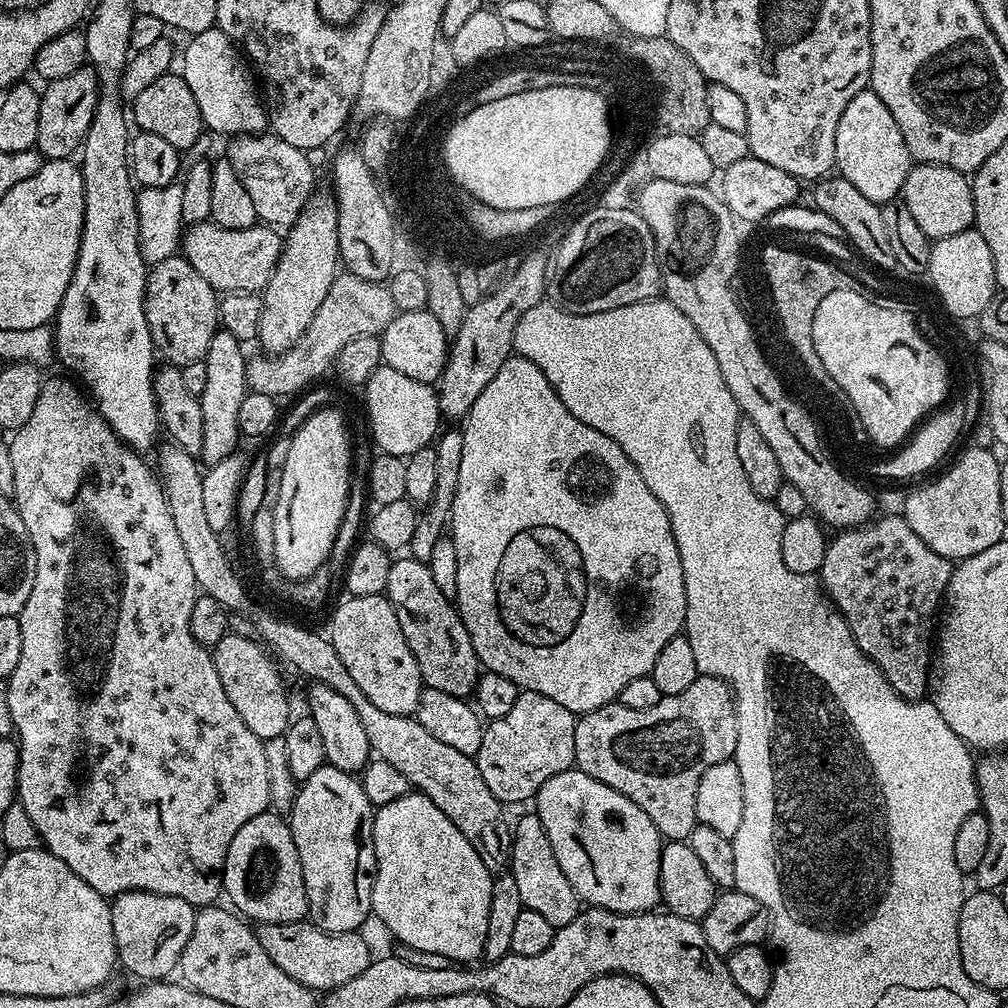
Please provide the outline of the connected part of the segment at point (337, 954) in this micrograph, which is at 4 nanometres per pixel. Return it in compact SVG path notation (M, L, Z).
M299 920L293 924L261 924L255 933L258 942L262 942L262 950L270 954L270 962L290 974L290 978L303 988L320 994L327 994L333 988L350 982L350 978L358 978L358 974L362 974L374 959L374 953L368 949L359 931L327 932L316 924Z

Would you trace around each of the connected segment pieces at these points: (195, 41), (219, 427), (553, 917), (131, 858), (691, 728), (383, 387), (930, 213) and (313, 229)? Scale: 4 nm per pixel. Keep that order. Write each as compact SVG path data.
M217 27L202 30L188 42L182 48L182 75L190 94L194 94L194 102L198 102L198 110L202 110L205 129L221 132L225 138L263 133L269 127L268 110L257 77L241 49Z
M217 330L210 338L210 350L204 355L206 386L202 389L202 450L200 456L205 465L218 462L237 451L236 443L242 440L238 426L238 409L242 398L248 395L248 360L244 356L245 345L234 334Z
M534 814L522 817L516 828L514 824L510 836L510 871L524 906L542 914L553 928L566 926L582 911L582 901L570 882L566 882L562 866L558 866L558 858L554 858L554 846L550 846L550 838L546 838L546 830L542 830L542 822Z
M45 379L45 380L44 380L44 381L43 381L43 383L41 383L41 385L40 385L40 393L39 393L39 394L38 394L38 403L36 403L36 404L35 404L35 406L34 406L34 410L33 410L33 412L32 412L32 413L30 413L30 419L28 419L28 420L27 420L27 422L26 422L26 426L22 426L22 427L21 427L21 428L17 428L17 429L15 429L15 432L14 432L14 435L13 435L13 436L16 436L16 437L14 437L14 438L13 438L13 437L11 437L11 440L10 440L10 443L11 443L11 446L12 446L12 449L11 449L11 450L10 450L10 458L14 458L14 490L15 490L15 491L16 491L16 494L15 494L15 497L14 497L14 503L15 503L15 506L16 506L16 508L17 508L17 510L18 510L18 511L19 511L19 512L20 512L20 517L21 517L21 518L22 518L22 522L23 522L23 523L24 523L24 525L25 525L25 526L26 526L26 530L27 530L27 531L28 531L28 533L29 533L29 534L30 534L30 542L31 542L31 543L32 543L32 545L33 545L33 546L34 546L34 554L35 554L35 555L36 555L36 573L35 573L35 574L34 574L34 586L33 586L33 587L32 587L32 589L31 589L31 590L30 590L30 598L26 598L26 606L25 606L25 607L24 607L24 608L23 608L23 609L22 609L22 611L20 611L20 614L19 614L19 617L20 617L20 625L21 625L21 626L22 626L22 658L18 658L18 666L14 666L14 674L13 674L13 675L12 675L12 676L10 676L10 677L8 677L8 679L7 679L7 684L8 684L8 698L9 698L9 708L10 708L10 718L11 718L11 719L12 719L12 731L13 731L13 733L14 733L14 739L15 739L15 741L16 741L16 743L17 743L17 745L18 745L18 747L19 747L19 749L20 749L20 757L19 757L19 758L18 758L18 768L17 768L17 770L16 770L16 794L17 794L17 797L18 797L18 801L19 801L19 802L20 802L20 804L21 804L21 805L22 805L22 807L24 807L24 808L25 808L25 810L26 810L26 814L28 814L28 815L29 815L29 816L30 816L30 821L31 821L31 822L33 822L33 824L34 824L34 829L36 829L36 831L37 831L37 834L38 834L38 836L39 836L39 843L40 843L40 844L41 844L41 845L43 845L43 847L45 847L45 848L47 848L47 849L48 849L48 852L49 852L49 853L50 853L50 854L54 854L54 858L62 858L62 862L66 862L66 866L70 866L70 870L74 870L74 874L78 874L78 878L82 878L82 882L86 882L86 886L94 886L94 890L98 890L98 894L102 894L102 895L103 895L103 896L104 896L104 897L107 897L107 898L115 898L115 897L118 897L118 896L120 896L120 895L121 895L121 894L123 894L123 892L153 892L153 893L154 893L154 894L166 894L166 895L167 895L167 896L173 896L173 897L174 897L174 898L186 898L186 902L190 902L190 903L191 903L191 904L193 904L193 906L212 906L212 905L215 905L215 904L216 904L216 903L217 903L217 901L219 901L219 900L216 900L216 899L218 899L218 898L219 898L219 899L221 899L221 896L222 896L222 881L223 881L223 878L224 878L224 863L225 863L225 862L226 862L226 850L230 850L230 842L234 842L234 834L238 834L238 830L242 830L242 826L246 826L246 822L250 822L250 818L258 818L258 814L262 814L262 813L263 813L263 812L266 812L266 811L269 811L269 808L270 808L270 801L271 801L271 799L272 799L272 795L271 795L271 794L270 794L270 776L269 776L269 774L268 774L268 767L267 767L267 766L266 766L266 750L265 750L265 749L264 749L264 746L265 746L265 741L262 741L262 740L260 740L260 739L259 739L259 738L258 738L258 734L254 734L254 730L250 730L250 726L246 726L246 722L242 722L242 718L241 718L241 716L239 716L239 715L238 715L238 710L234 710L234 706L233 706L233 704L232 704L232 703L230 703L230 698L226 698L226 690L222 690L222 681L221 681L221 680L219 680L219 678L218 678L218 670L217 670L217 669L216 669L216 667L215 667L215 666L214 666L214 658L213 658L213 657L212 657L212 654L211 654L211 651L209 651L209 649L208 649L208 648L207 648L207 647L205 647L205 645L203 645L203 644L199 644L199 642L197 642L197 640L196 640L196 639L195 639L195 638L194 638L194 634L193 634L193 633L192 633L192 631L191 631L191 630L190 630L190 614L191 614L191 613L192 613L192 611L193 611L193 610L194 610L194 602L195 602L195 601L196 601L196 598L197 598L197 595L198 595L198 589L197 589L197 586L196 586L196 579L195 579L195 578L194 578L194 570L193 570L193 569L192 569L192 567L190 567L190 561L188 561L188 560L187 560L187 558L186 558L186 550L185 550L185 549L184 549L184 547L182 547L182 542L181 542L181 540L180 540L180 539L179 539L179 538L178 538L178 530L177 530L177 528L175 528L175 526L174 526L174 518L170 518L170 510L169 510L169 509L168 509L168 502L167 502L167 500L165 500L165 498L164 498L164 489L163 489L163 487L162 487L162 485L161 485L161 483L160 483L160 481L159 481L159 479L158 479L158 476L157 476L157 473L156 473L156 472L155 472L155 471L153 471L153 469L152 469L152 472L151 472L151 470L150 470L150 469L148 469L148 464L147 464L147 462L146 462L146 461L144 461L144 459L145 459L145 457L144 457L144 456L143 456L143 455L141 455L141 453L138 453L138 452L136 452L136 451L135 451L135 450L133 450L133 448L129 448L129 447L128 447L128 445L127 445L127 444L125 444L125 443L124 443L124 441L122 441L122 440L120 440L120 439L119 439L119 438L117 438L117 436L116 436L116 435L115 435L115 434L114 434L114 430L113 430L113 429L112 429L112 428L111 428L111 426L110 426L110 425L108 425L108 424L107 424L107 423L106 423L106 421L105 421L105 420L104 420L104 419L102 419L102 417L101 417L101 416L100 416L100 414L99 414L99 412L97 412L97 411L96 411L96 409L95 409L95 407L93 407L93 405L92 405L92 404L91 404L91 403L90 403L90 400L89 400L89 397L88 397L88 396L87 396L87 395L85 395L85 393L84 393L84 392L83 392L83 391L81 391L81 389L80 389L80 388L79 388L79 387L77 387L77 385L76 385L76 384L75 384L75 383L73 383L73 381L72 381L72 380L71 380L71 379L68 379L68 380L48 380L48 379Z
M699 675L687 690L682 690L682 694L661 696L658 706L650 706L650 710L630 710L613 702L583 713L574 730L575 767L590 774L590 778L598 778L598 782L606 782L610 790L618 790L618 794L630 798L630 802L634 802L634 806L654 822L665 841L687 841L698 822L696 799L699 779L706 770L710 770L710 766L733 759L737 742L736 701L732 699L731 687L717 676Z
M381 363L370 374L362 387L368 424L381 453L385 456L410 457L418 450L429 447L441 431L440 398L437 389L426 382L414 382L406 374Z
M913 163L910 174L906 174L902 199L910 215L917 220L922 234L935 242L942 238L950 238L950 234L962 234L962 230L973 227L976 215L974 214L974 198L972 197L972 181L967 175L950 166L938 166L937 164Z
M313 194L297 220L287 229L278 262L270 274L268 285L262 290L258 344L264 347L261 349L265 353L279 354L290 350L298 338L306 334L306 326L314 322L318 306L326 302L326 294L330 294L330 286L336 281L341 264L336 197Z

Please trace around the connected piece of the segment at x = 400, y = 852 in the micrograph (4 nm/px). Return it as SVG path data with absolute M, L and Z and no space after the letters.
M410 790L402 798L389 804L381 804L372 818L372 837L376 851L376 881L372 887L372 910L397 937L399 943L409 944L414 950L426 950L430 954L442 954L449 962L468 966L479 961L486 946L486 926L490 918L490 890L494 874L478 858L478 850L426 798L418 791Z

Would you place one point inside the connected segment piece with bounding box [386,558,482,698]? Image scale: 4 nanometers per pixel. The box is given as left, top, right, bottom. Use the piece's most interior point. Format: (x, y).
(437, 637)

